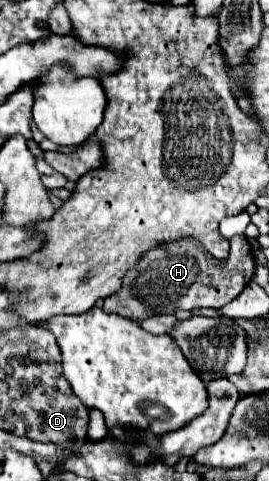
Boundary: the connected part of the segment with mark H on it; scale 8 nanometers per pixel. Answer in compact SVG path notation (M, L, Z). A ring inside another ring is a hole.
M239 234L231 238L231 252L223 262L215 260L195 238L187 236L183 240L161 244L159 248L145 252L139 258L139 264L135 264L135 268L127 270L127 276L123 276L119 292L103 300L101 308L135 322L141 322L147 316L173 314L175 310L193 310L199 306L221 308L243 292L253 274L253 248L245 236Z

